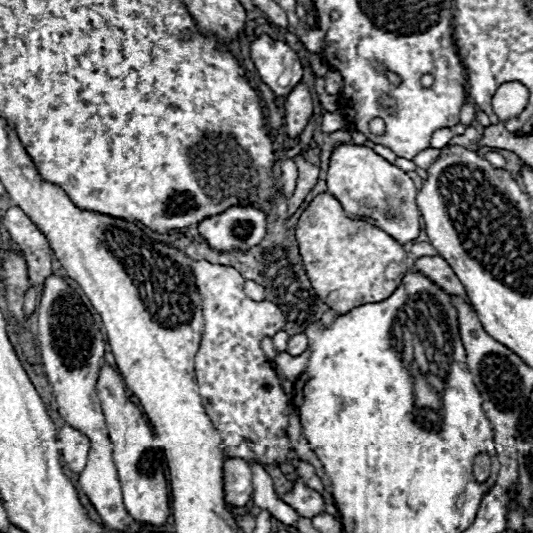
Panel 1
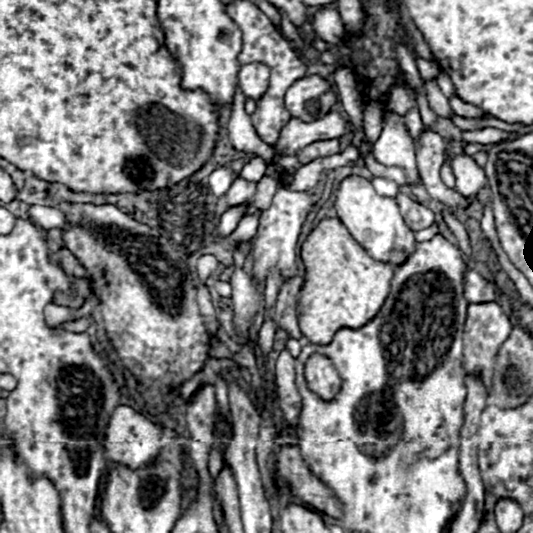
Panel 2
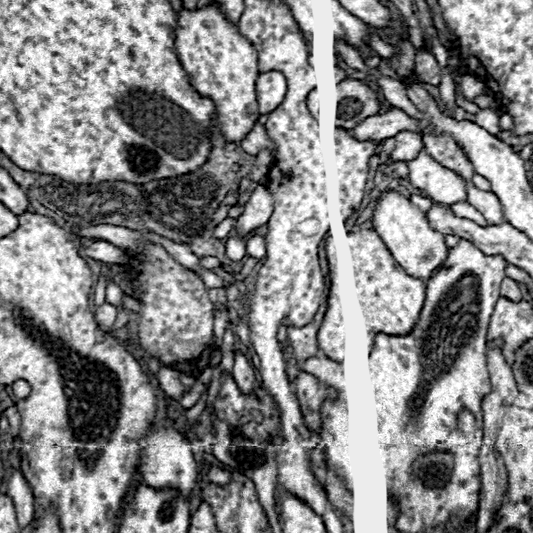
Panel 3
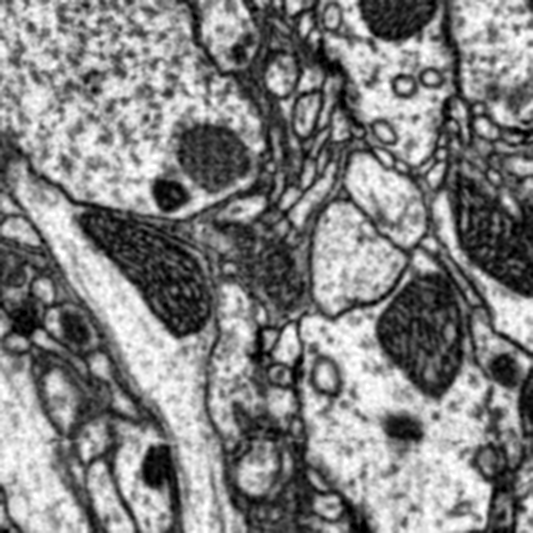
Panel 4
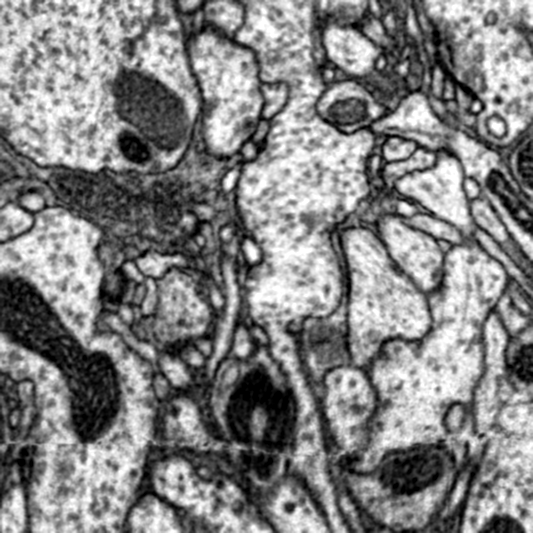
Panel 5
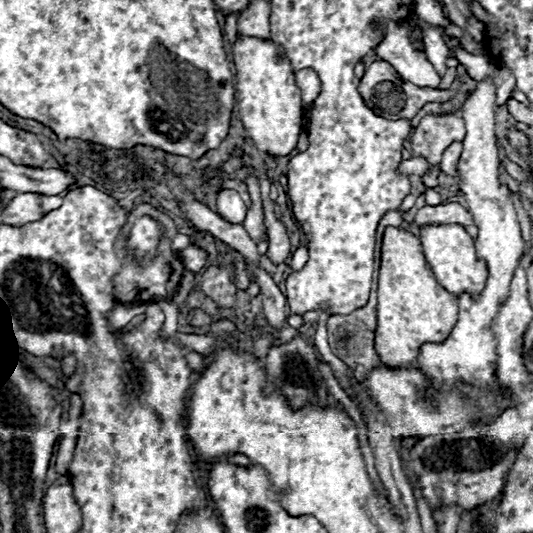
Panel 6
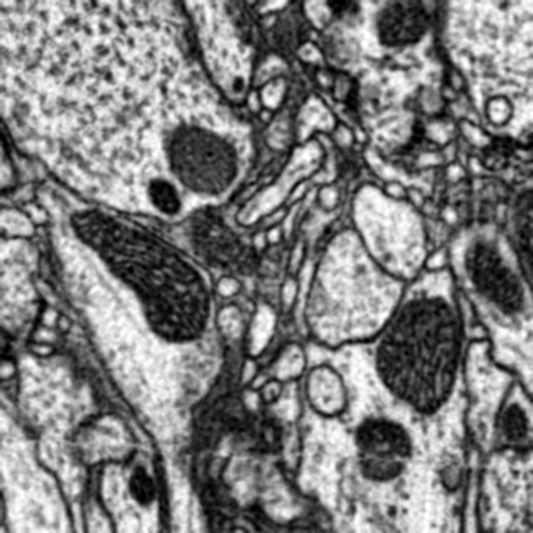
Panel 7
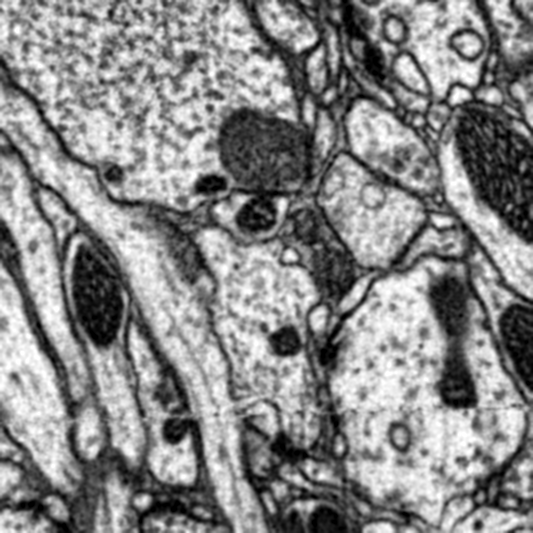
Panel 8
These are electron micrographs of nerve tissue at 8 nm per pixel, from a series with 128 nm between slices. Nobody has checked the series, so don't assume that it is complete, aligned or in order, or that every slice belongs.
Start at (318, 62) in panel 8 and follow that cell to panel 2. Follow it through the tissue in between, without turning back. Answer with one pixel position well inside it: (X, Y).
(313, 96)

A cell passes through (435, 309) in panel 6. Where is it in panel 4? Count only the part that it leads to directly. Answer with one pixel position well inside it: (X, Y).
(347, 271)

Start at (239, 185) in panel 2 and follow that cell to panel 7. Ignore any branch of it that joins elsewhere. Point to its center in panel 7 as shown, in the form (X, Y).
(302, 188)

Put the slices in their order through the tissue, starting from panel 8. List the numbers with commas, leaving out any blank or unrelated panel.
8, 1, 4, 7, 2, 3, 5, 6

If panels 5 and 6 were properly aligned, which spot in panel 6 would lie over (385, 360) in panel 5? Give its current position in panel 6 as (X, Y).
(407, 352)

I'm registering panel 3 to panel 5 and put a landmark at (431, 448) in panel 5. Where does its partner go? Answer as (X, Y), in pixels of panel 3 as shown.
(444, 449)

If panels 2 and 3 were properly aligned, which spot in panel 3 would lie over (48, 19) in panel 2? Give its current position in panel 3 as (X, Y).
(55, 23)

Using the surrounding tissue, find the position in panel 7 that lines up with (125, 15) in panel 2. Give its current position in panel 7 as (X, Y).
(158, 25)

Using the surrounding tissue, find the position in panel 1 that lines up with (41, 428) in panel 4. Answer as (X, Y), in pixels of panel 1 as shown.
(40, 431)

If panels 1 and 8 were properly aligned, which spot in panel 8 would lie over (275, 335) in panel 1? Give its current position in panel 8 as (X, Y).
(304, 303)

